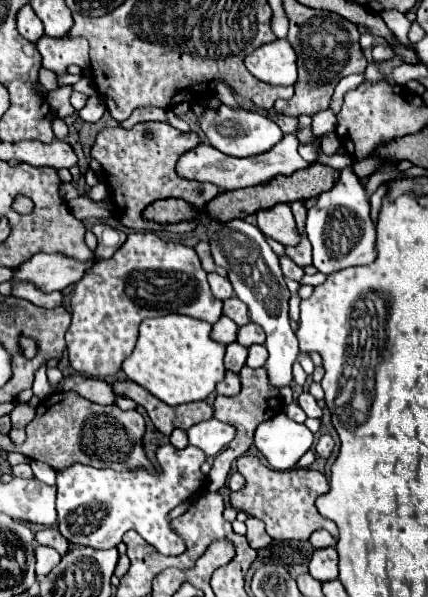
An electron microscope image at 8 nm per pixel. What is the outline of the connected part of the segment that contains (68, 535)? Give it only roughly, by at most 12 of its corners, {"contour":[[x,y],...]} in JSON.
{"contour":[[157,449],[157,475],[57,471],[59,533],[111,549],[135,529],[183,553],[167,513],[205,485],[205,453]]}

